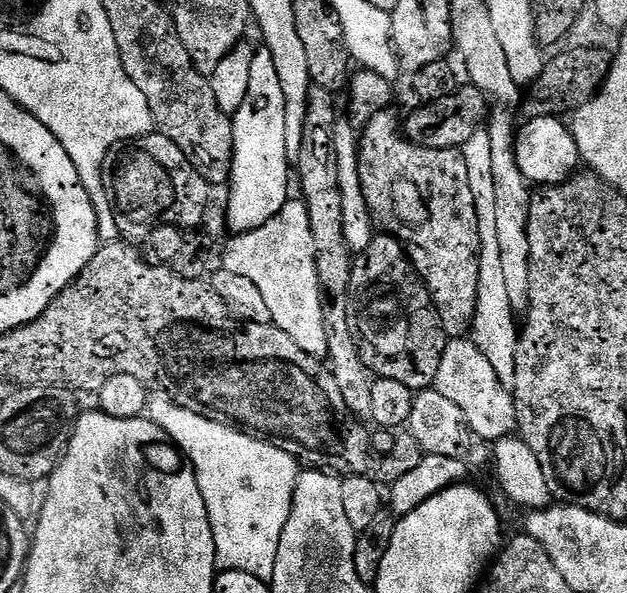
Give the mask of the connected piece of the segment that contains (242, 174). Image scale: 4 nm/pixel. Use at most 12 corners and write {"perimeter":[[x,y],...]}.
{"perimeter":[[256,49],[233,115],[232,231],[289,201],[285,95]]}

